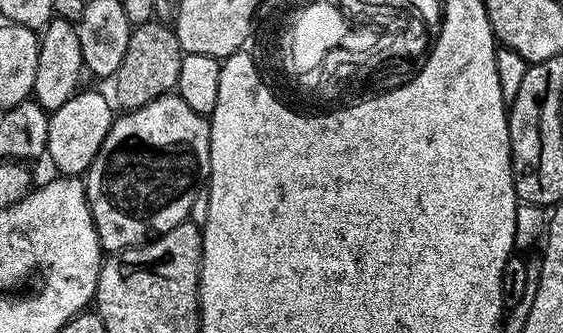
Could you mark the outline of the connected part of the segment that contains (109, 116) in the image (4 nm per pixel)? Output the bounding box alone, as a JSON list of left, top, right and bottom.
[45,89,115,177]

